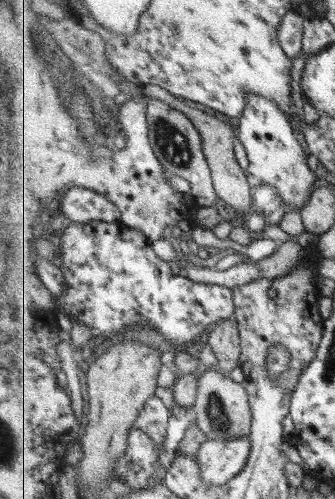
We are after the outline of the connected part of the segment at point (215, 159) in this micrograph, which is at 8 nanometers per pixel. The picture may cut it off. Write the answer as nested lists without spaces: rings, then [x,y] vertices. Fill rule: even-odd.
[[[145,84],[142,86],[141,93],[145,98],[155,98],[169,104],[175,110],[187,114],[189,118],[193,119],[197,129],[201,133],[203,139],[203,152],[207,157],[209,166],[212,170],[212,178],[214,182],[215,190],[217,191],[218,198],[229,204],[237,213],[239,213],[243,219],[244,224],[247,223],[247,216],[251,214],[251,204],[253,204],[253,188],[248,180],[248,172],[241,167],[236,157],[235,152],[235,136],[233,134],[233,128],[227,122],[217,119],[211,114],[206,114],[197,108],[191,108],[184,105],[177,100],[177,97],[170,94],[164,88],[155,86],[155,84]]]

